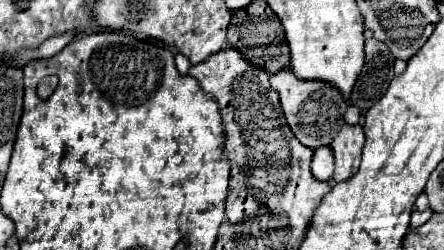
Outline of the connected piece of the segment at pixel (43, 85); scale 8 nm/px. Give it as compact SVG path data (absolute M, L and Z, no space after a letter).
M50 75L50 77L42 79L40 85L38 85L38 95L40 95L40 99L48 99L48 97L54 93L56 85L58 85L58 77L56 77L56 75Z

